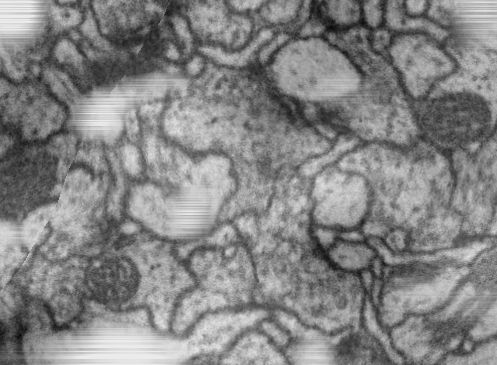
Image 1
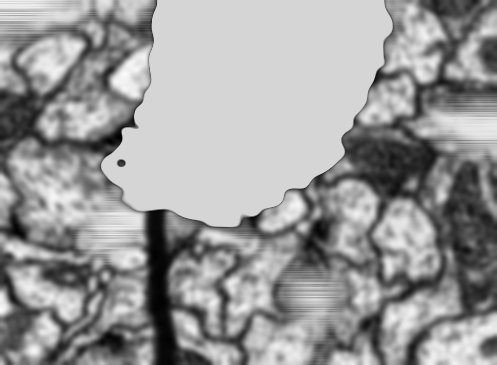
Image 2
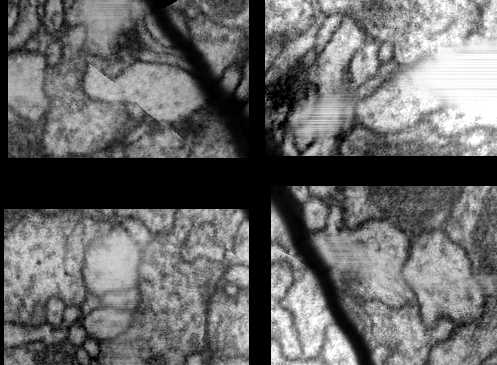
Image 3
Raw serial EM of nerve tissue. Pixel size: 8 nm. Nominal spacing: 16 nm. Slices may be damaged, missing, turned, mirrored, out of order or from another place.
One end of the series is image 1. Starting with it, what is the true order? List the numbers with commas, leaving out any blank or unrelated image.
1, 2, 3

